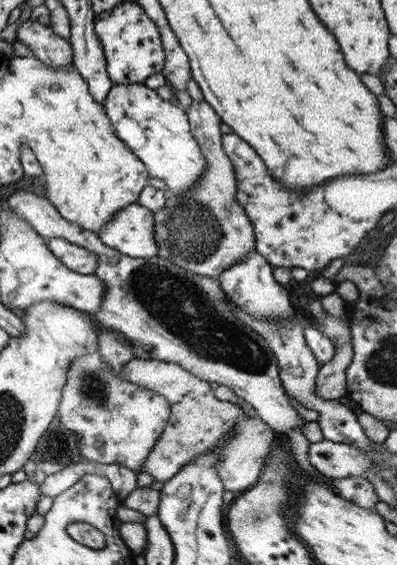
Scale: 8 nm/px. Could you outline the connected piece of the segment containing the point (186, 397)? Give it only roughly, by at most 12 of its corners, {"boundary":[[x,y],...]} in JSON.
{"boundary":[[174,363],[120,377],[171,417],[139,472],[165,483],[214,451],[223,490],[255,484],[275,432]]}

